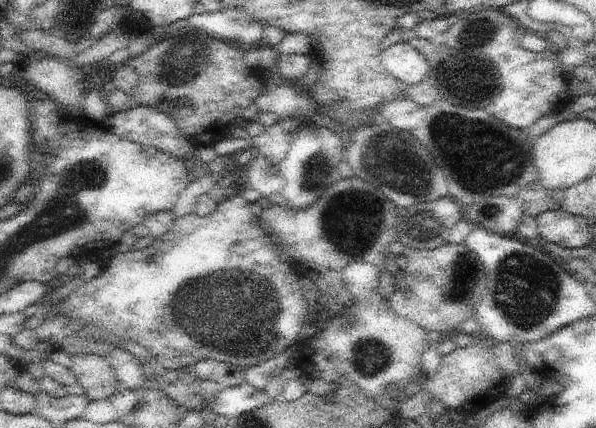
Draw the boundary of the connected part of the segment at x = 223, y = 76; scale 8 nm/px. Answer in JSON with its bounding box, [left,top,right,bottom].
[106,28,267,148]

